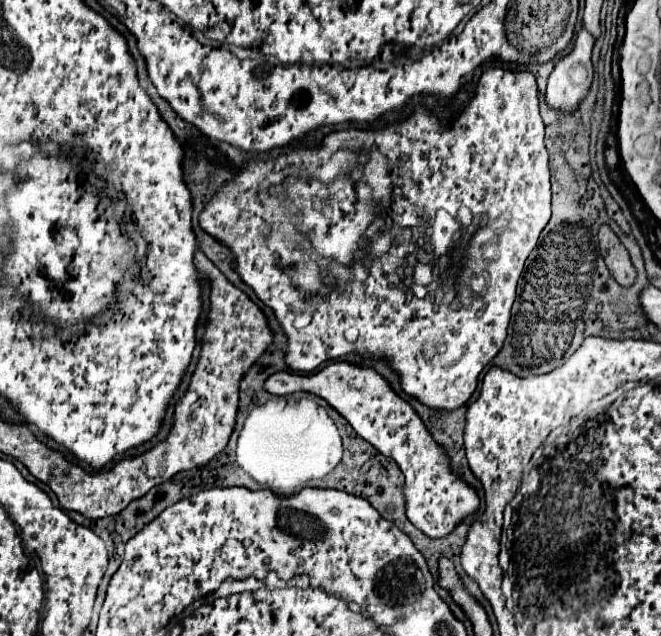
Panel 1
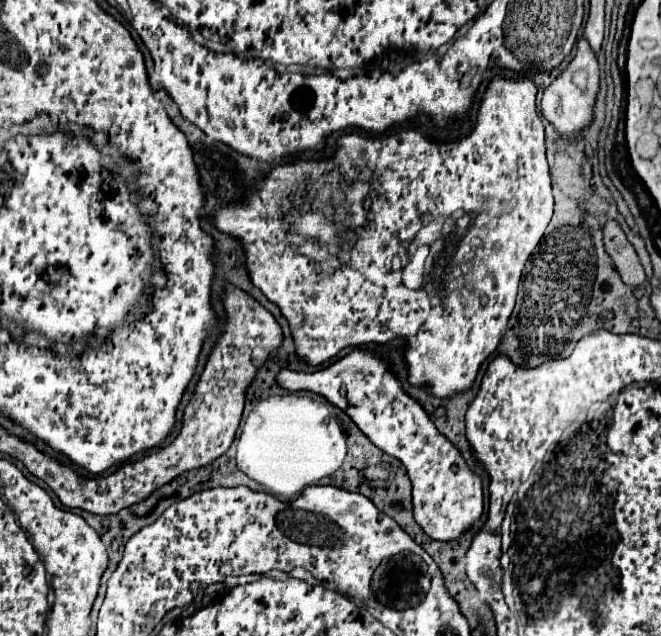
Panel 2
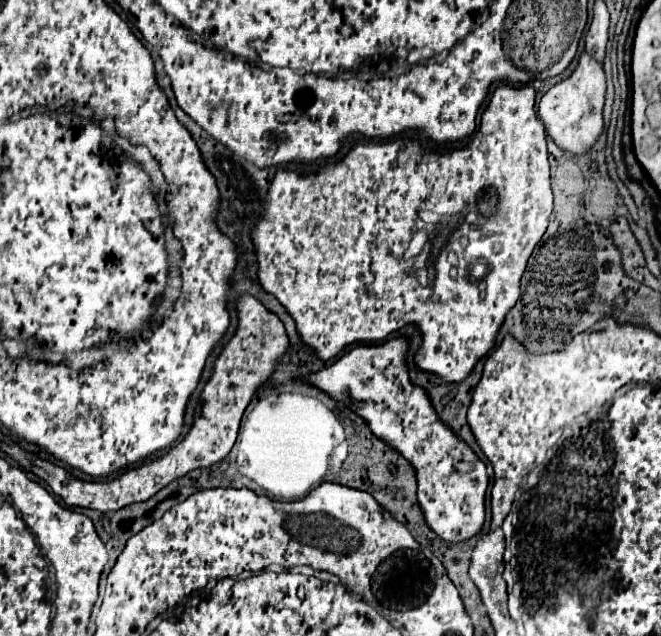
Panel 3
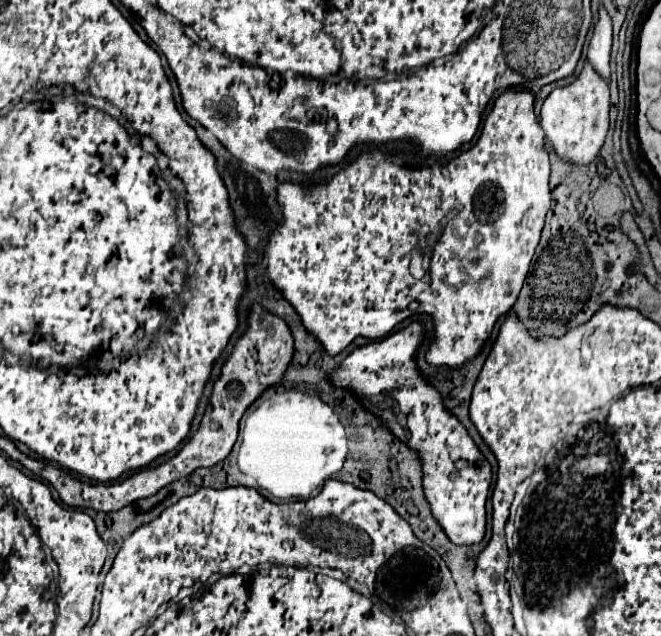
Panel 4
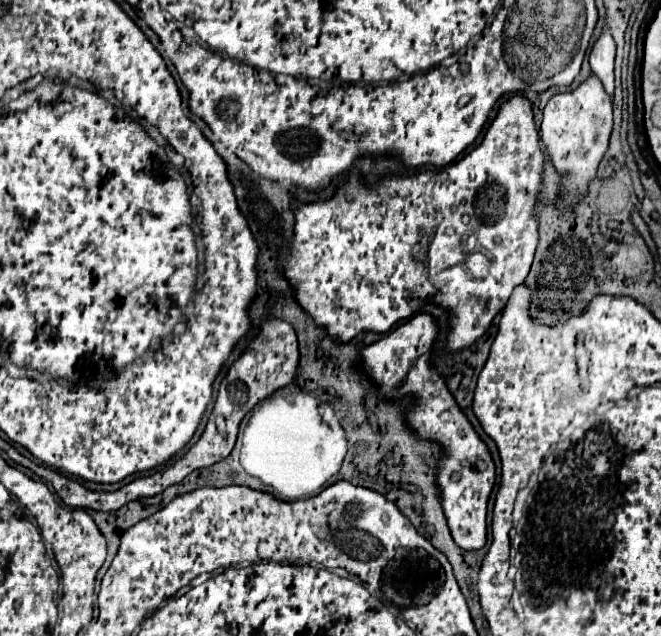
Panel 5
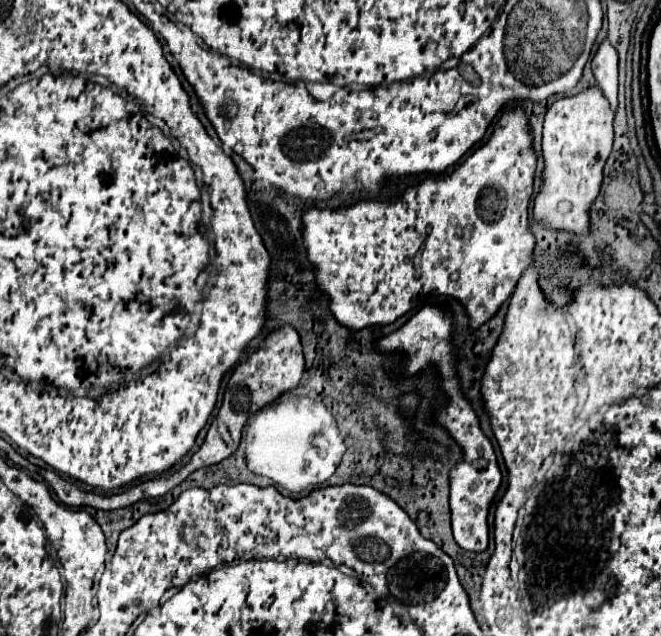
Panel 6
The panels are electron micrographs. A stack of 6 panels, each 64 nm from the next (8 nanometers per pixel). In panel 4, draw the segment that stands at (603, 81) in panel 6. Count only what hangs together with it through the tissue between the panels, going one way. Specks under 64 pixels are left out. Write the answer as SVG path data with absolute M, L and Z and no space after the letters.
M600 8L600 20L594 28L594 36L588 46L588 62L610 84L610 52L612 52L612 24L604 8Z

